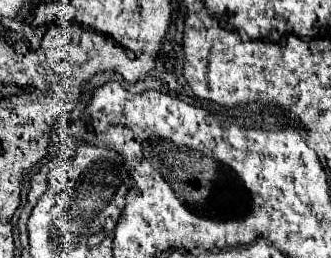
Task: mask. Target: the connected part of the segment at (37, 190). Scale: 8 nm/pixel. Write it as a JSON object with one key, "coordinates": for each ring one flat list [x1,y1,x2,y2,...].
{"coordinates":[[41,166,41,170,31,178,31,192,29,192,29,200,27,200,27,206,29,210,33,210,33,206,37,204,39,196,45,194,45,188,47,188,47,172,49,172,49,166]]}

